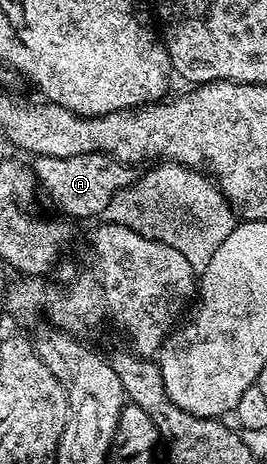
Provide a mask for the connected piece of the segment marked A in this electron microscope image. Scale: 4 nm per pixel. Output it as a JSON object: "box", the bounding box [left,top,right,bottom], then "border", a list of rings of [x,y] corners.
{"box":[32,151,136,220],"border":[[[101,151],[84,153],[76,157],[39,155],[33,162],[32,170],[41,194],[43,191],[63,211],[59,212],[71,220],[90,219],[93,215],[101,216],[108,201],[112,201],[112,197],[116,197],[120,189],[130,186],[136,178],[133,166],[122,163],[111,155],[104,155]]]}

